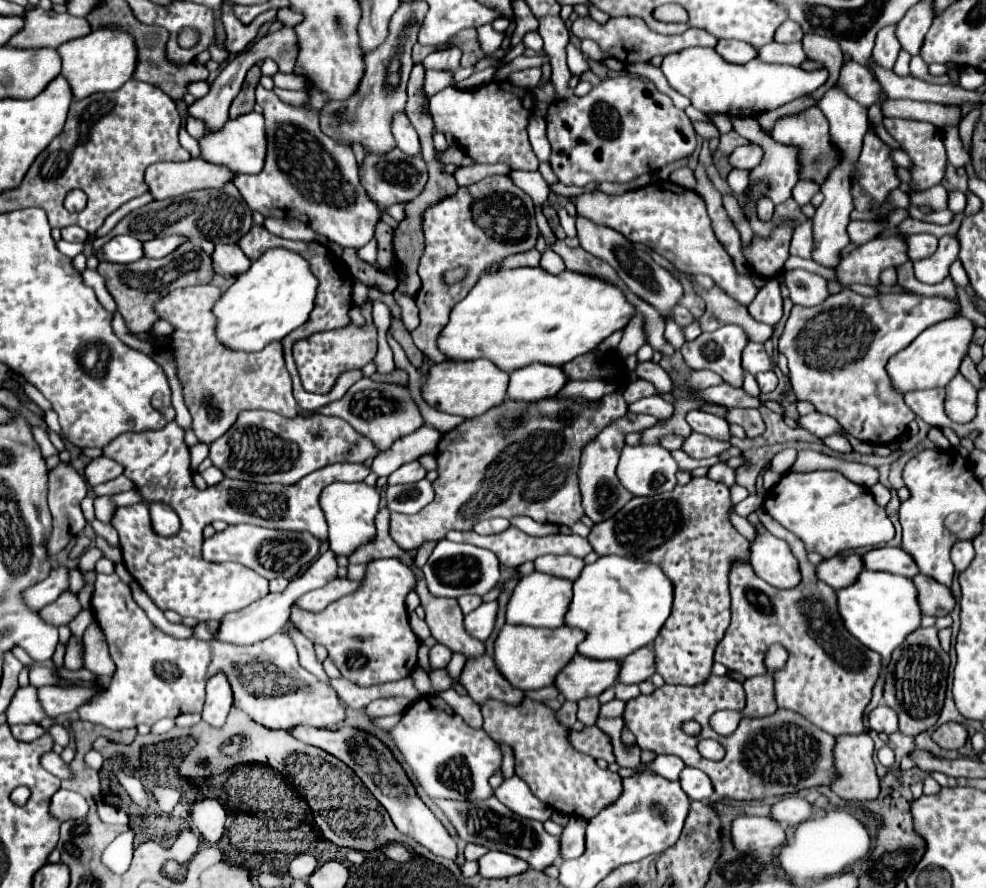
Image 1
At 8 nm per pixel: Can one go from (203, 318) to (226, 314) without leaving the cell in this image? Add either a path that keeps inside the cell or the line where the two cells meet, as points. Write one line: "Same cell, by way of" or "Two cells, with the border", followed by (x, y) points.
Two cells, with the border (223, 289), (221, 296), (214, 303), (212, 311), (216, 318), (216, 337), (226, 349), (238, 353), (259, 353), (271, 342), (281, 341)

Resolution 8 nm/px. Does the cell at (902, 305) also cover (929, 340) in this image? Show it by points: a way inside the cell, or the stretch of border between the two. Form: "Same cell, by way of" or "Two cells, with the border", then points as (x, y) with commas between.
Two cells, with the border (889, 377), (886, 365), (895, 354), (909, 346), (929, 326), (957, 316)

